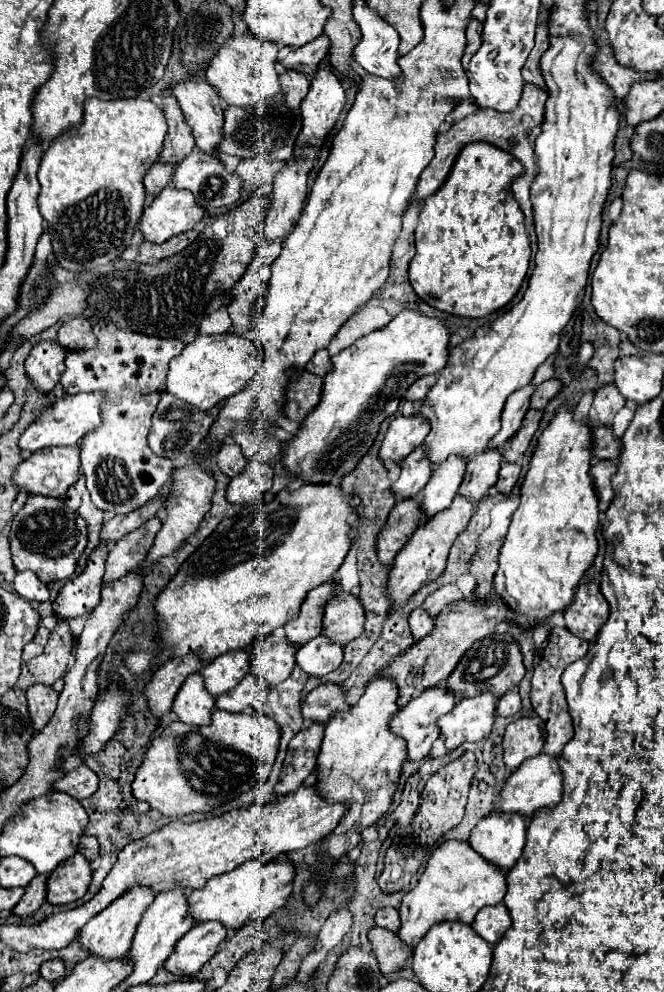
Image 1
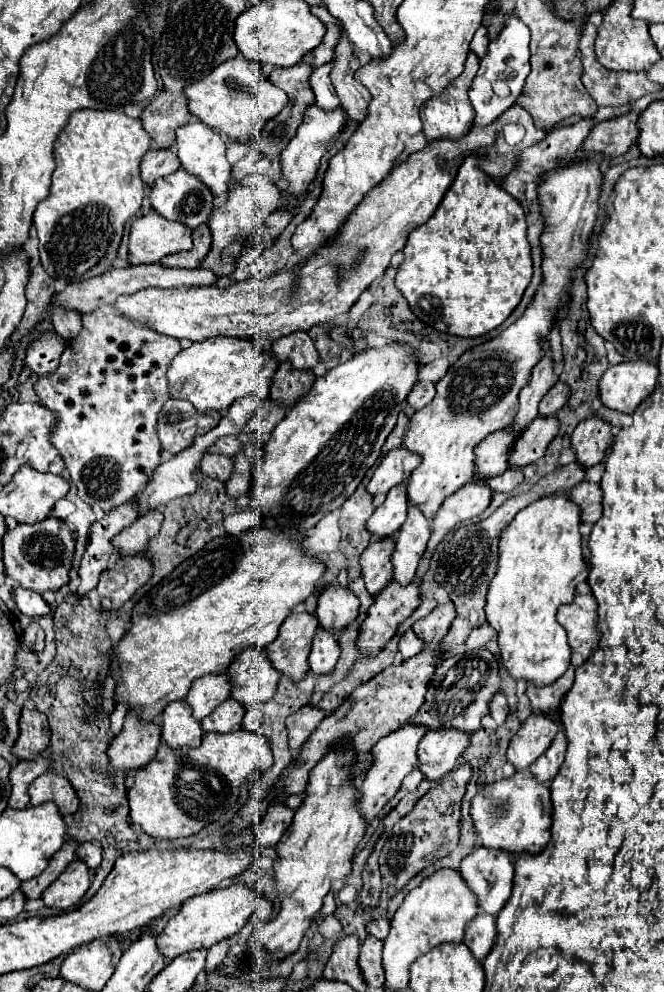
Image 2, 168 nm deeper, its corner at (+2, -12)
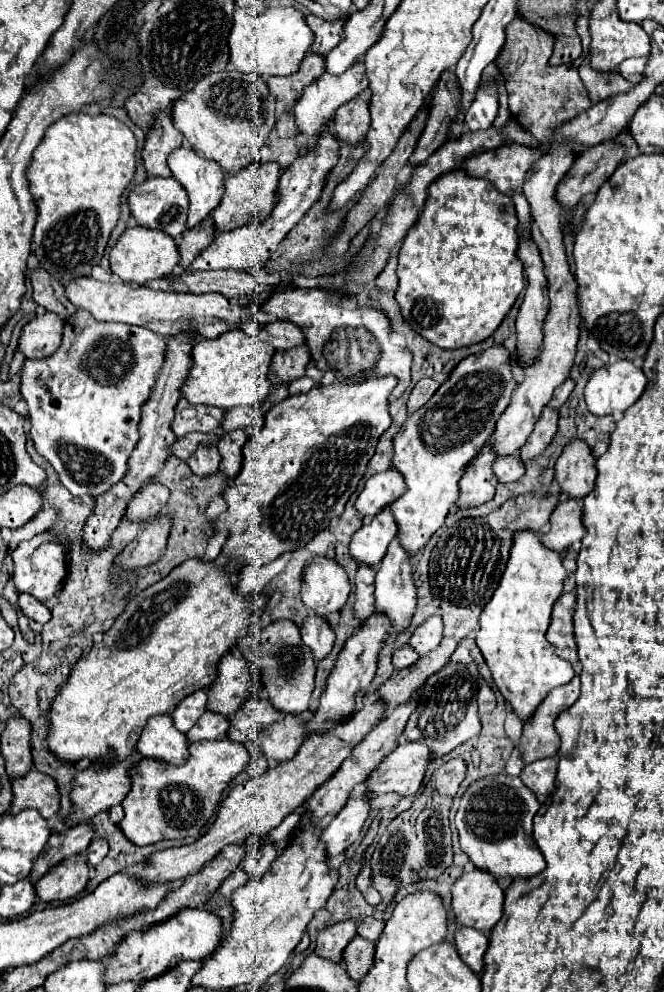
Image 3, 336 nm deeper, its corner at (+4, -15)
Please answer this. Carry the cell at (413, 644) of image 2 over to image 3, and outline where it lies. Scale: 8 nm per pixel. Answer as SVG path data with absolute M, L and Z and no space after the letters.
M403 645L401 649L397 649L397 651L393 653L393 665L395 665L395 669L411 667L417 659L419 659L417 651L415 651L413 647L409 647L409 645Z

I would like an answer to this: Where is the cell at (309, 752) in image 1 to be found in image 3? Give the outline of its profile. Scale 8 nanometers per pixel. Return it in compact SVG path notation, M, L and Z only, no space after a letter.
M263 841L257 849L253 849L251 853L245 855L243 859L243 867L249 873L251 879L259 879L263 873L269 871L273 859L277 857L277 847L273 841Z

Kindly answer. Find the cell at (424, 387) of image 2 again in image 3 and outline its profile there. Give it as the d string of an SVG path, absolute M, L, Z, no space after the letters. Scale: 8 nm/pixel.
M421 379L421 381L413 387L413 391L411 391L411 395L409 395L407 411L413 413L413 411L421 409L421 407L433 397L433 393L437 391L437 387L439 387L439 383L435 383L433 379Z

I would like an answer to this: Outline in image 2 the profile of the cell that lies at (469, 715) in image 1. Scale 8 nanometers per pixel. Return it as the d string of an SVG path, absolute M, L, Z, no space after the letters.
M451 728L445 730L431 730L421 738L421 744L417 746L417 758L421 764L417 764L417 770L421 770L425 780L439 780L445 776L457 762L457 756L469 746L469 734L467 732L457 732Z

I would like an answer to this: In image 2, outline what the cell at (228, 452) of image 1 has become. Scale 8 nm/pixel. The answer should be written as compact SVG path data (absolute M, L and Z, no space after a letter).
M205 454L199 462L199 470L207 474L209 478L225 482L231 476L233 470L233 460L223 454Z

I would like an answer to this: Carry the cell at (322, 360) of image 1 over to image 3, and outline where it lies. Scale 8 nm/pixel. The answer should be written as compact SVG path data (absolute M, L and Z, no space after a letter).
M277 319L273 323L267 323L263 329L257 329L255 333L249 335L261 339L263 343L273 345L277 351L287 351L305 343L305 335L301 327L297 327L287 319Z

